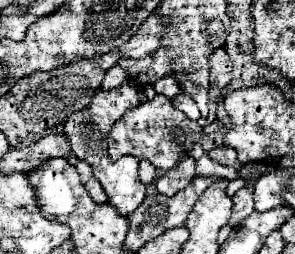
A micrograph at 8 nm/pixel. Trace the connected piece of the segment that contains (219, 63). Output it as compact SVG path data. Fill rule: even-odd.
M224 48L214 50L208 62L210 62L210 88L222 90L224 86L230 84L230 76L232 76L232 64L226 50Z

